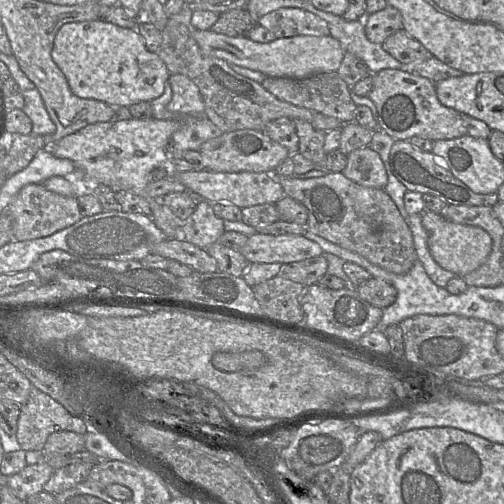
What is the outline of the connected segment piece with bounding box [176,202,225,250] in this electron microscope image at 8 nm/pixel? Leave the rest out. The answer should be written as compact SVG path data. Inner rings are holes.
M200 202L183 226L179 227L176 238L207 250L224 232L224 220L215 215L208 202Z

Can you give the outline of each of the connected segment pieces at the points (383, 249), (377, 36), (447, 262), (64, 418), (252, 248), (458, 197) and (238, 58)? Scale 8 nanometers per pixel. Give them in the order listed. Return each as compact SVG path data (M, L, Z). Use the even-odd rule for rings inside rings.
M274 171L272 177L282 186L286 196L299 201L306 207L308 211L307 229L314 234L357 253L369 262L394 274L408 273L418 260L412 232L396 204L384 189L361 186L346 178L342 172L330 172L321 177L300 179L292 176L280 176ZM378 227L381 228L380 233L376 230Z
M388 5L385 9L364 18L365 34L372 43L382 43L398 30L403 29L403 20L400 12Z
M425 209L421 214L427 233L427 244L434 260L457 277L480 267L492 251L492 238L487 231L477 226L463 225L445 219L441 214Z
M32 388L26 403L20 406L16 440L25 452L42 452L47 438L54 432L87 433L86 423L72 416L60 403Z
M255 234L240 251L250 263L288 264L323 255L322 248L301 235Z
M396 140L389 153L389 164L394 176L408 191L429 194L447 204L461 206L490 206L499 202L498 194L477 194L458 180L452 172L432 153L415 147L408 140Z
M196 29L194 38L204 54L223 59L228 64L264 73L267 77L305 79L315 74L336 72L344 56L339 41L331 35L319 37L299 35L259 43L248 37L231 37L212 30Z

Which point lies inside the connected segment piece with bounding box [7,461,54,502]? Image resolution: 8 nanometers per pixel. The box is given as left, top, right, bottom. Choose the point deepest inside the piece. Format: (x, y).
(30, 480)

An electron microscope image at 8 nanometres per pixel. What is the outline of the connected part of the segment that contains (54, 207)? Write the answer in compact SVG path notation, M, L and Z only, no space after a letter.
M43 183L23 187L7 208L13 220L13 240L27 241L48 237L81 219L75 196L66 197L48 190Z

